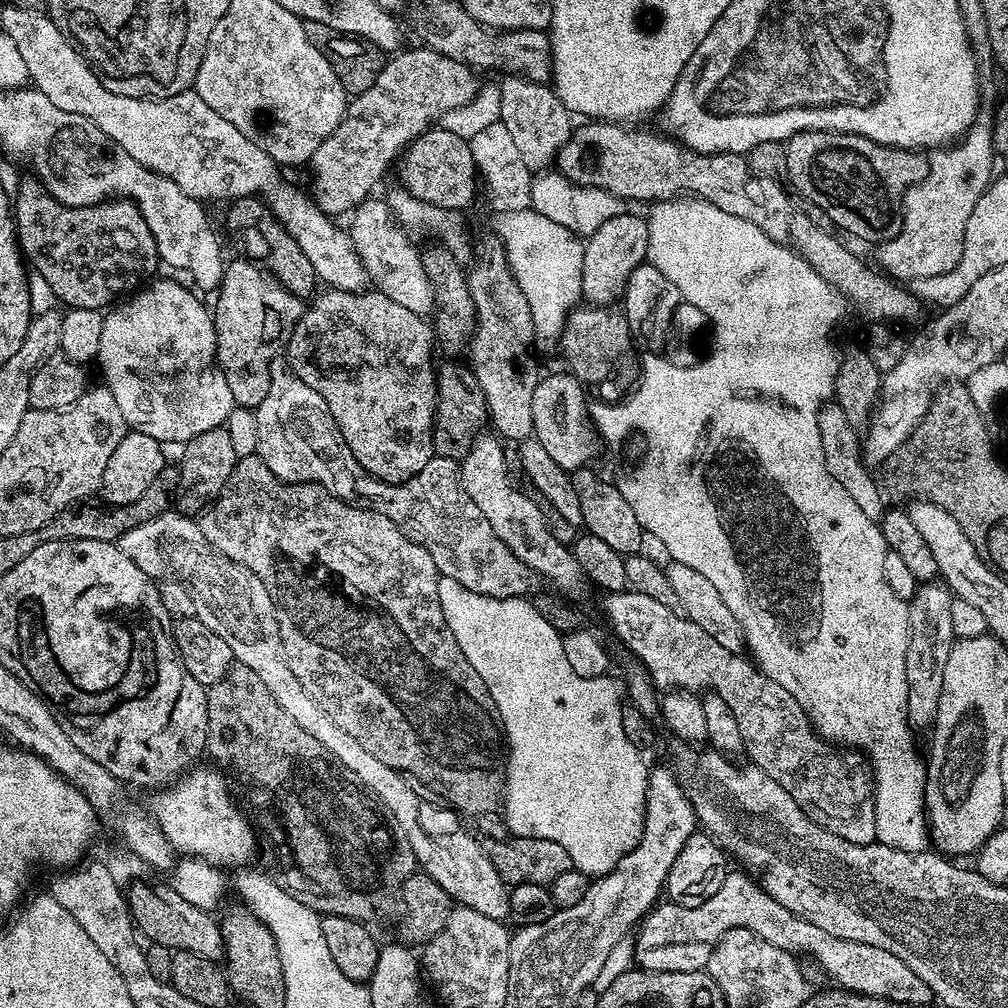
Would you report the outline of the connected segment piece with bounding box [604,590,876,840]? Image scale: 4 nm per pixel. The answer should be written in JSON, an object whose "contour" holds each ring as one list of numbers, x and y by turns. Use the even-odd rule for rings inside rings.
{"contour":[[625,590,623,592,608,592,604,600,604,616,612,627,612,632,636,655,635,663,647,672,653,684,660,690,687,690,695,694,705,690,717,692,730,706,730,714,734,714,734,722,738,722,738,730,742,730,743,751,748,752,747,759,760,767,763,772,770,774,794,802,798,802,800,809,806,815,815,818,816,824,830,834,838,834,838,838,860,838,865,832,865,837,875,837,874,826,874,781,872,778,871,763,865,762,863,752,847,746,837,746,831,740,824,739,813,728,808,715,798,706,794,694,786,690,778,682,770,679,765,672,747,655,726,650,702,626,694,626,694,622,687,620,677,609,662,606,650,594,642,594],[824,792,828,792,828,816,820,816,824,812]]}

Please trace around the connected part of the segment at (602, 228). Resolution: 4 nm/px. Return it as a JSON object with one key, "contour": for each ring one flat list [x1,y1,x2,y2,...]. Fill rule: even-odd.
{"contour":[[621,210,608,214,587,233,582,254,582,296,592,306,612,306,623,297,630,274,645,263,648,254,648,221,643,215]]}

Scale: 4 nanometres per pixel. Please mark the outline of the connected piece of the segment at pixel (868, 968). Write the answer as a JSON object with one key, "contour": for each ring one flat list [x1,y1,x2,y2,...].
{"contour":[[729,870,722,886,718,886,717,892,710,894,702,906,657,903,638,924,634,936,635,963,651,972,698,972,707,969,712,949,729,930,745,928,765,945,781,948,784,951,781,953,805,952,810,959,820,963,839,987,866,996,890,999,891,1002,915,1006,933,1003,930,986,926,986,926,982,922,982,922,978,918,978,902,958,878,946,866,946,862,942,850,942,826,934,826,930,814,926,814,922,806,922,806,918,786,910,782,902,774,902,774,898,770,898,765,888,760,887,747,871,739,871]]}

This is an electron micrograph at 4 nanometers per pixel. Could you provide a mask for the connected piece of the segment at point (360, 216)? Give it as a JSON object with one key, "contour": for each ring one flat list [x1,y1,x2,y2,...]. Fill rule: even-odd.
{"contour":[[374,196,369,197,353,211,352,228,348,230,352,244,377,291,401,303,406,310,423,317,431,315,435,309,435,300,429,276,422,266,421,251,414,246,409,231,393,215,387,201,376,199]]}

